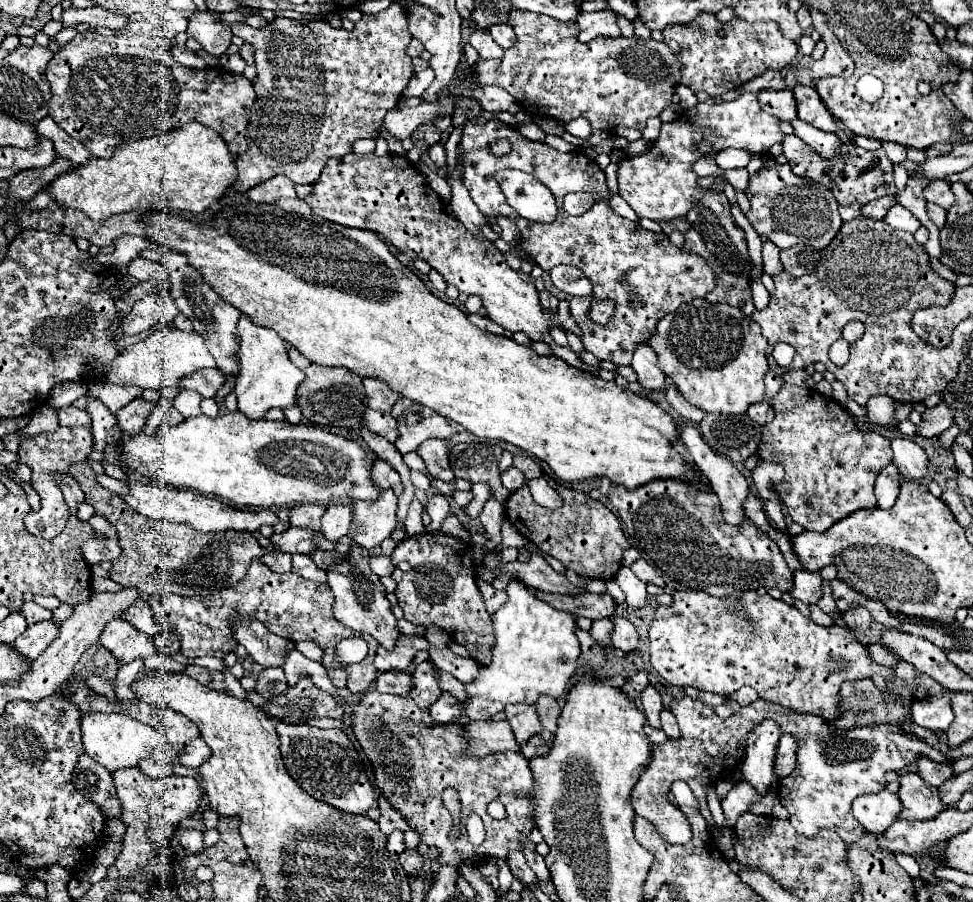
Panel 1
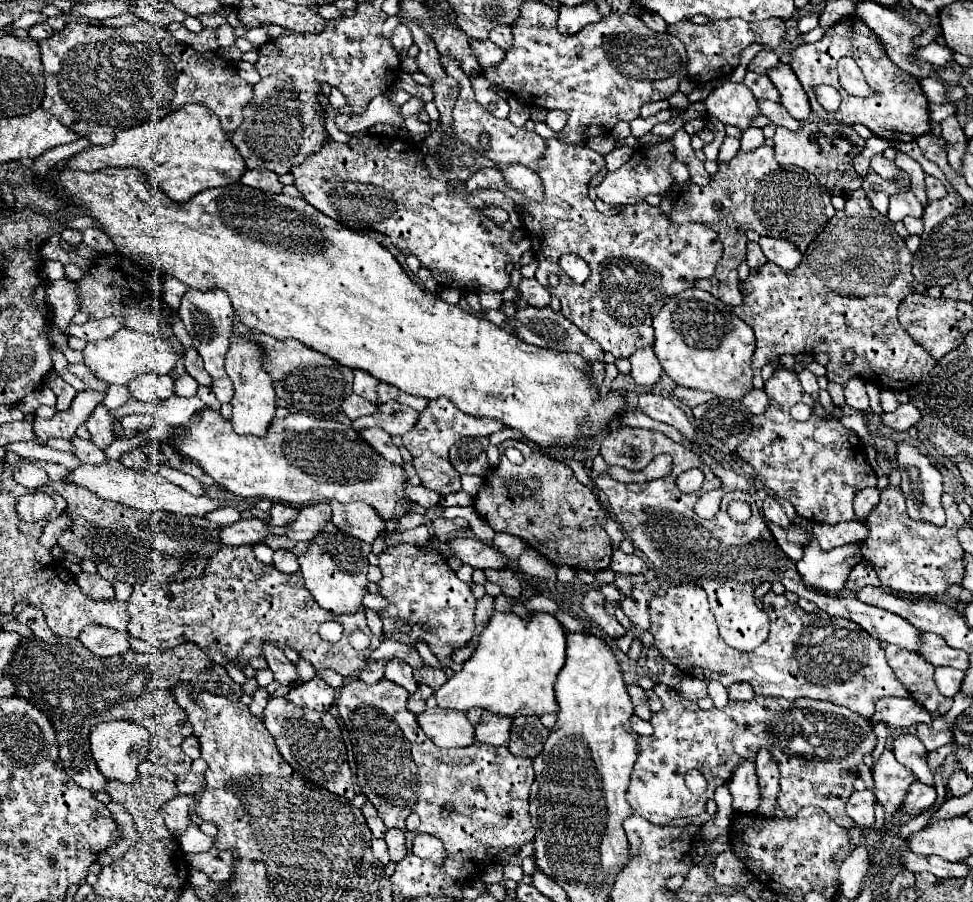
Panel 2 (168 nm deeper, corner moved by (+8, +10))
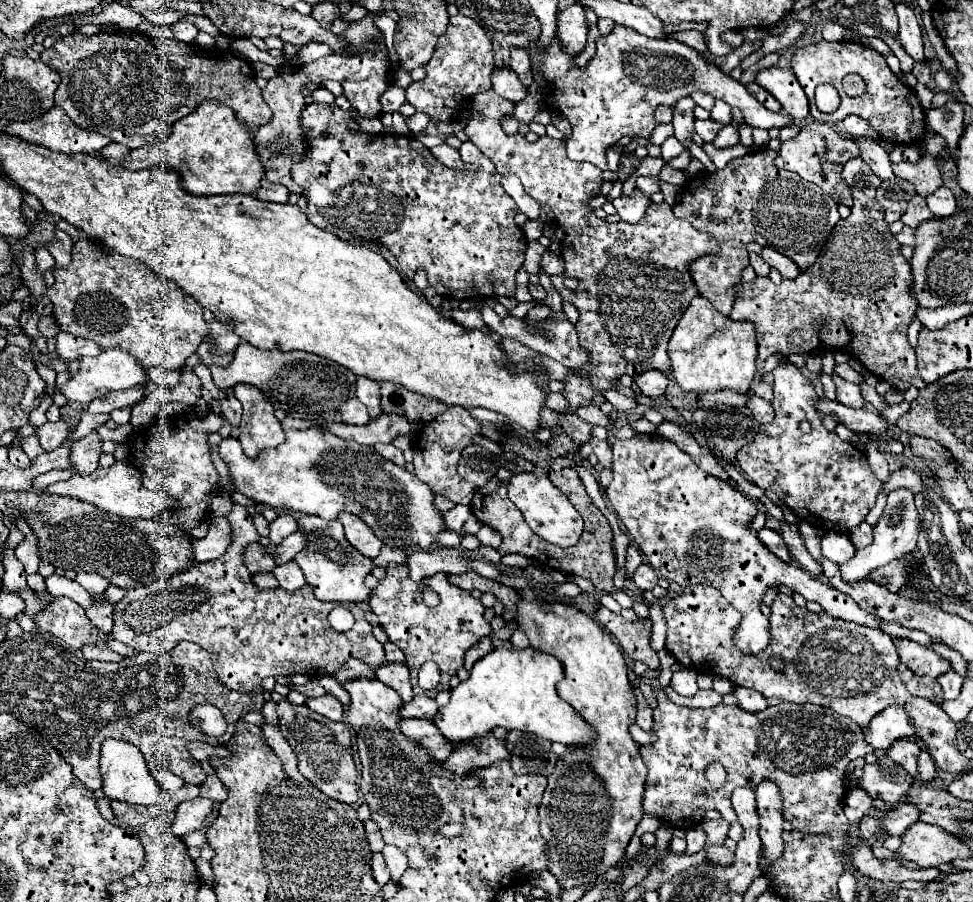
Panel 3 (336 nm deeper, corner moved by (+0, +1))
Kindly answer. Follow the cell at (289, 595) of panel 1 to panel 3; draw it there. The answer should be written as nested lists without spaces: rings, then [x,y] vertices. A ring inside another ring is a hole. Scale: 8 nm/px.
[[[235,504],[227,518],[231,520],[235,528],[235,540],[231,542],[227,556],[195,564],[187,572],[169,576],[167,580],[157,580],[141,588],[127,590],[125,598],[119,604],[115,604],[115,618],[127,616],[127,622],[115,620],[115,626],[113,626],[115,640],[121,640],[127,646],[133,646],[139,652],[153,652],[153,654],[171,652],[171,648],[175,648],[179,640],[195,642],[211,654],[217,678],[227,688],[237,690],[237,692],[251,692],[267,676],[291,676],[293,672],[301,672],[307,676],[333,676],[349,658],[359,658],[367,662],[371,668],[377,668],[383,664],[383,644],[375,640],[371,632],[373,626],[367,622],[365,612],[357,608],[357,604],[339,604],[339,606],[345,606],[355,616],[355,626],[339,634],[331,628],[327,620],[329,612],[337,604],[323,604],[315,600],[309,584],[305,584],[303,588],[295,592],[289,592],[283,588],[273,588],[273,590],[257,588],[251,580],[251,572],[247,570],[243,562],[243,554],[249,542],[259,542],[261,536],[257,534],[245,506]]]

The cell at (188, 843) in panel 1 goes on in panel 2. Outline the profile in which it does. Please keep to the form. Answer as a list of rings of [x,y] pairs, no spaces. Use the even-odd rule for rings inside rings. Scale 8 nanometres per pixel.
[[[177,795],[161,807],[161,817],[165,819],[169,831],[179,837],[191,825],[189,821],[189,805],[193,803],[191,795]]]

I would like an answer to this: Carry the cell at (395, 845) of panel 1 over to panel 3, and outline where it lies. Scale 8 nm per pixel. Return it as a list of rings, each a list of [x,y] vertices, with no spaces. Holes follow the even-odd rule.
[[[375,852],[375,854],[373,854],[371,866],[373,866],[373,876],[375,876],[375,880],[377,880],[381,886],[385,886],[385,884],[391,880],[391,874],[389,874],[389,870],[387,870],[387,864],[385,864],[385,858],[383,858],[381,852]]]

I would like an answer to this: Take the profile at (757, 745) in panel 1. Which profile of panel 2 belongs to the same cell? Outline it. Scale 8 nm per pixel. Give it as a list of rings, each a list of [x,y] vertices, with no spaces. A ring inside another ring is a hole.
[[[743,761],[731,777],[731,785],[727,783],[733,797],[733,811],[755,815],[761,803],[759,783],[755,775],[755,765],[751,761]]]

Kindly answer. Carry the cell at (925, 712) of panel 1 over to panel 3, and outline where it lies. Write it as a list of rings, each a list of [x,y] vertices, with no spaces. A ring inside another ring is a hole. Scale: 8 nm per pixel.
[[[889,706],[883,712],[871,720],[871,724],[865,728],[865,740],[877,750],[877,748],[889,748],[895,740],[913,738],[915,726],[913,720],[907,716],[907,712],[899,706]]]

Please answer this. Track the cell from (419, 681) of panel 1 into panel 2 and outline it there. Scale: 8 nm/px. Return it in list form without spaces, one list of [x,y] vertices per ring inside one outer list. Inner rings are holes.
[[[391,659],[385,663],[385,679],[405,687],[409,693],[417,689],[417,681],[413,677],[413,669],[407,663],[401,663],[399,659]]]

